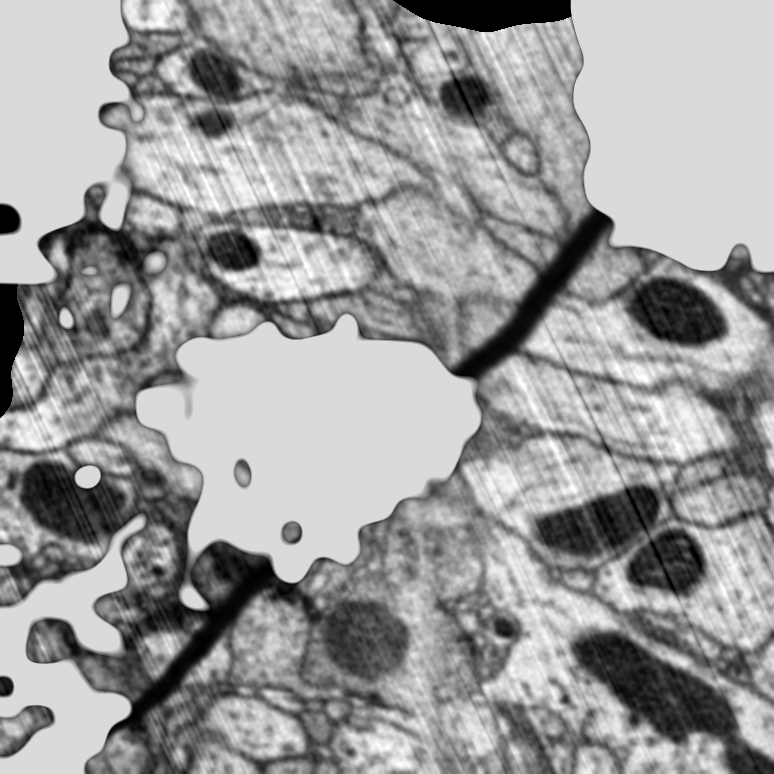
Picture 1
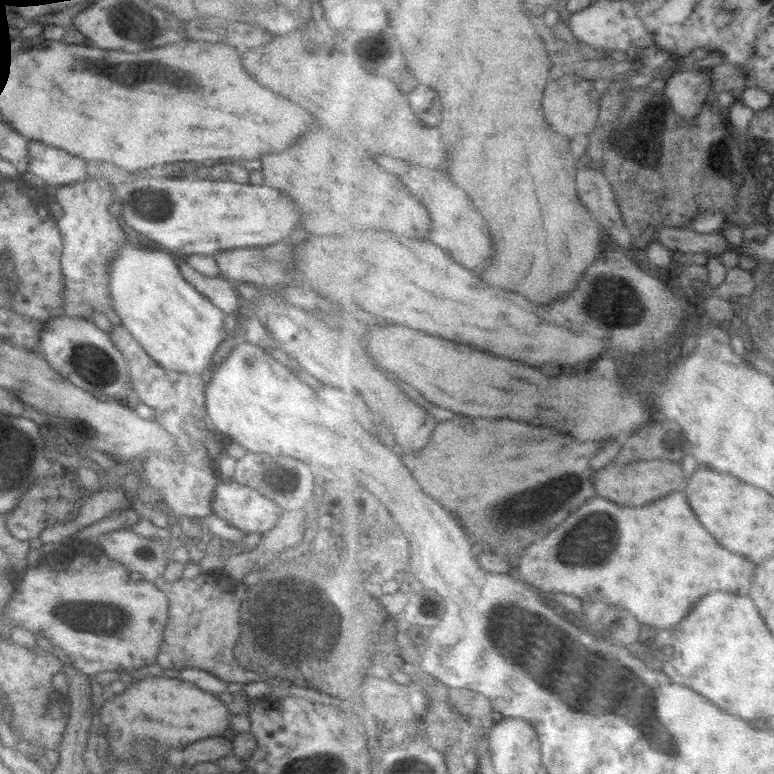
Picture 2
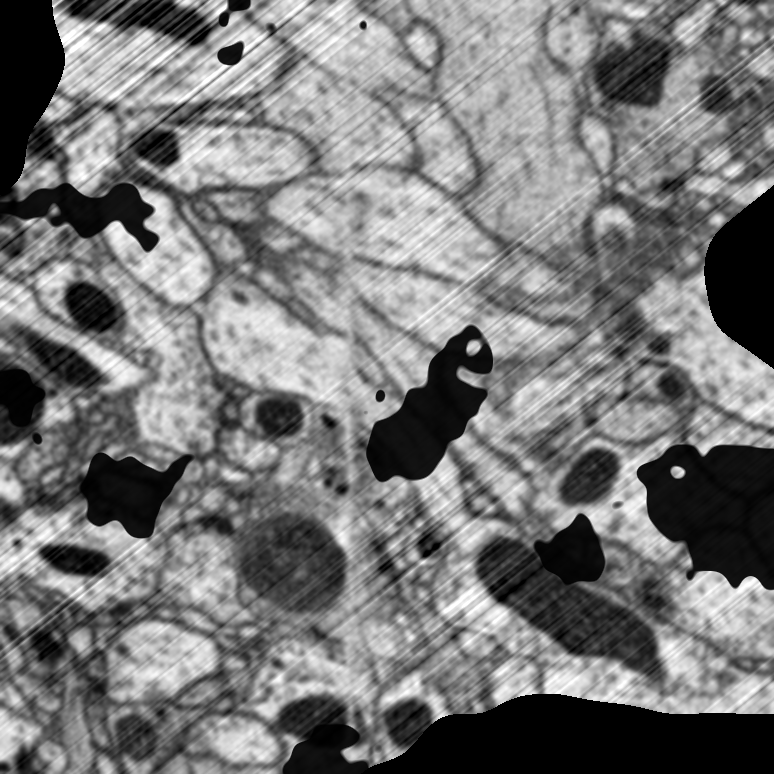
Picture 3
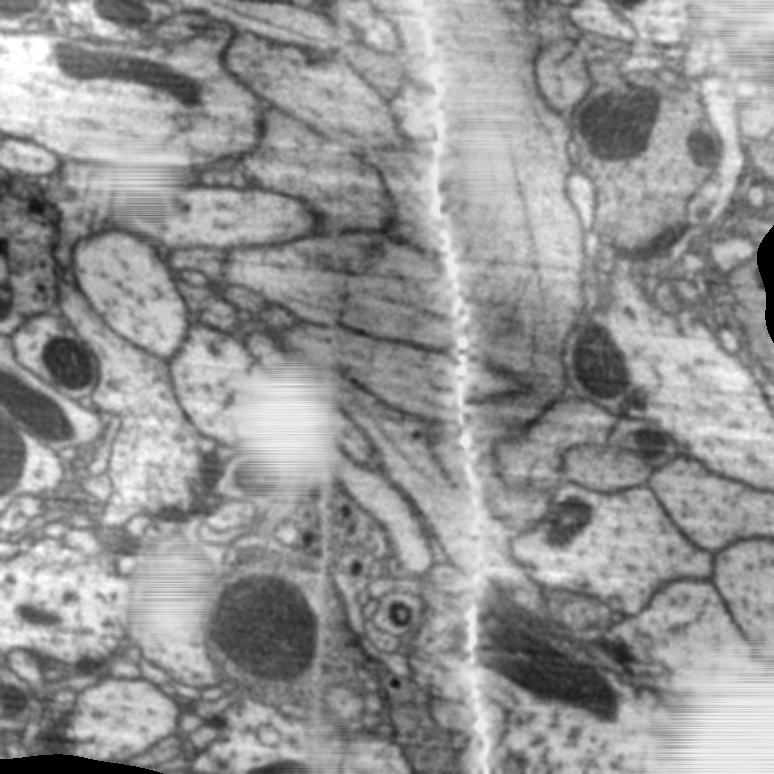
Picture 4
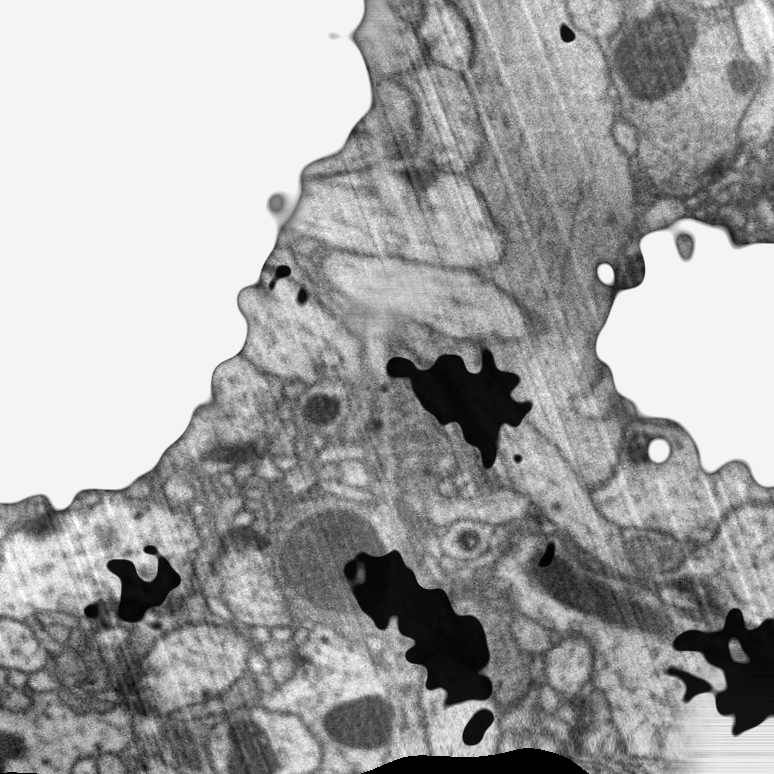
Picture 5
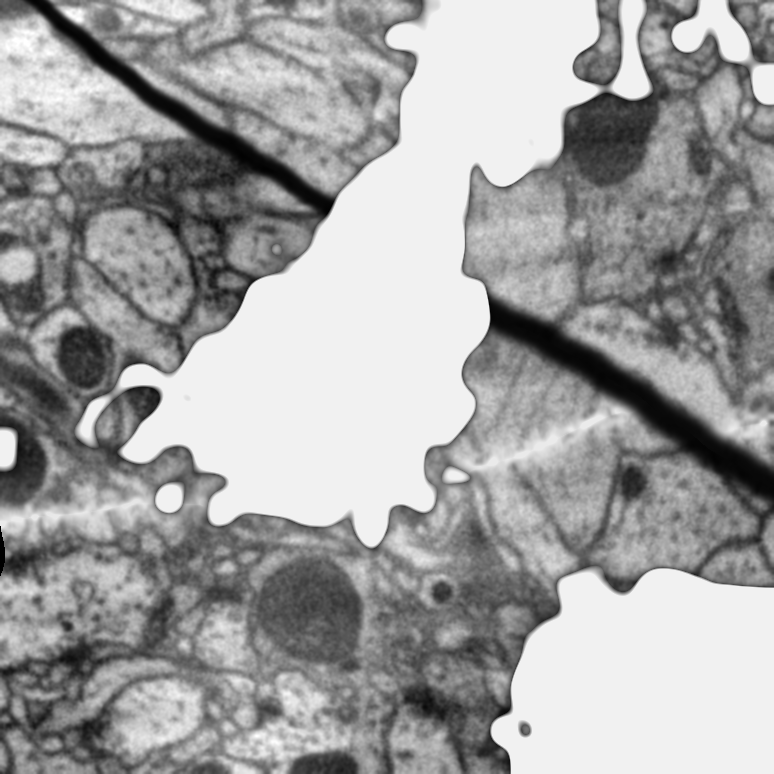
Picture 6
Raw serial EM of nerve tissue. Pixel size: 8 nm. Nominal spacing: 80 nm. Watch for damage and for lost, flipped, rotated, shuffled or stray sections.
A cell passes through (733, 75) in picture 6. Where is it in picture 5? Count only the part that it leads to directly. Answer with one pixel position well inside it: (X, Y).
(757, 17)

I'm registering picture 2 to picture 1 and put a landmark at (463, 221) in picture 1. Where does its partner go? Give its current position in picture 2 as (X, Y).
(367, 171)

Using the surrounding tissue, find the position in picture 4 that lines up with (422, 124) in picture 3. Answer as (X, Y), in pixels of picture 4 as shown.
(413, 194)

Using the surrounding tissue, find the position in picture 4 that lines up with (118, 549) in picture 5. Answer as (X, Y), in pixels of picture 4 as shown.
(48, 599)

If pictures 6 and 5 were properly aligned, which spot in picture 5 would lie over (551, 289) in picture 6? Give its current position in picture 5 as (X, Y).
(609, 190)

